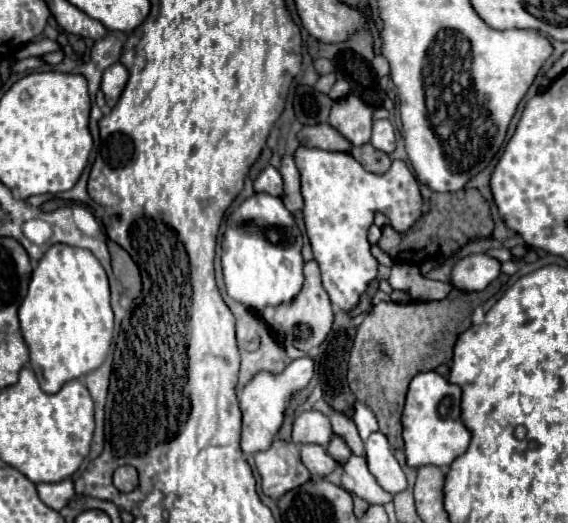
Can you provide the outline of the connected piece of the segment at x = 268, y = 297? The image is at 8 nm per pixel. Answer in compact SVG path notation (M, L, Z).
M256 193L228 217L222 247L222 271L226 291L234 301L262 311L268 305L282 305L300 293L302 275L302 233L280 197Z

